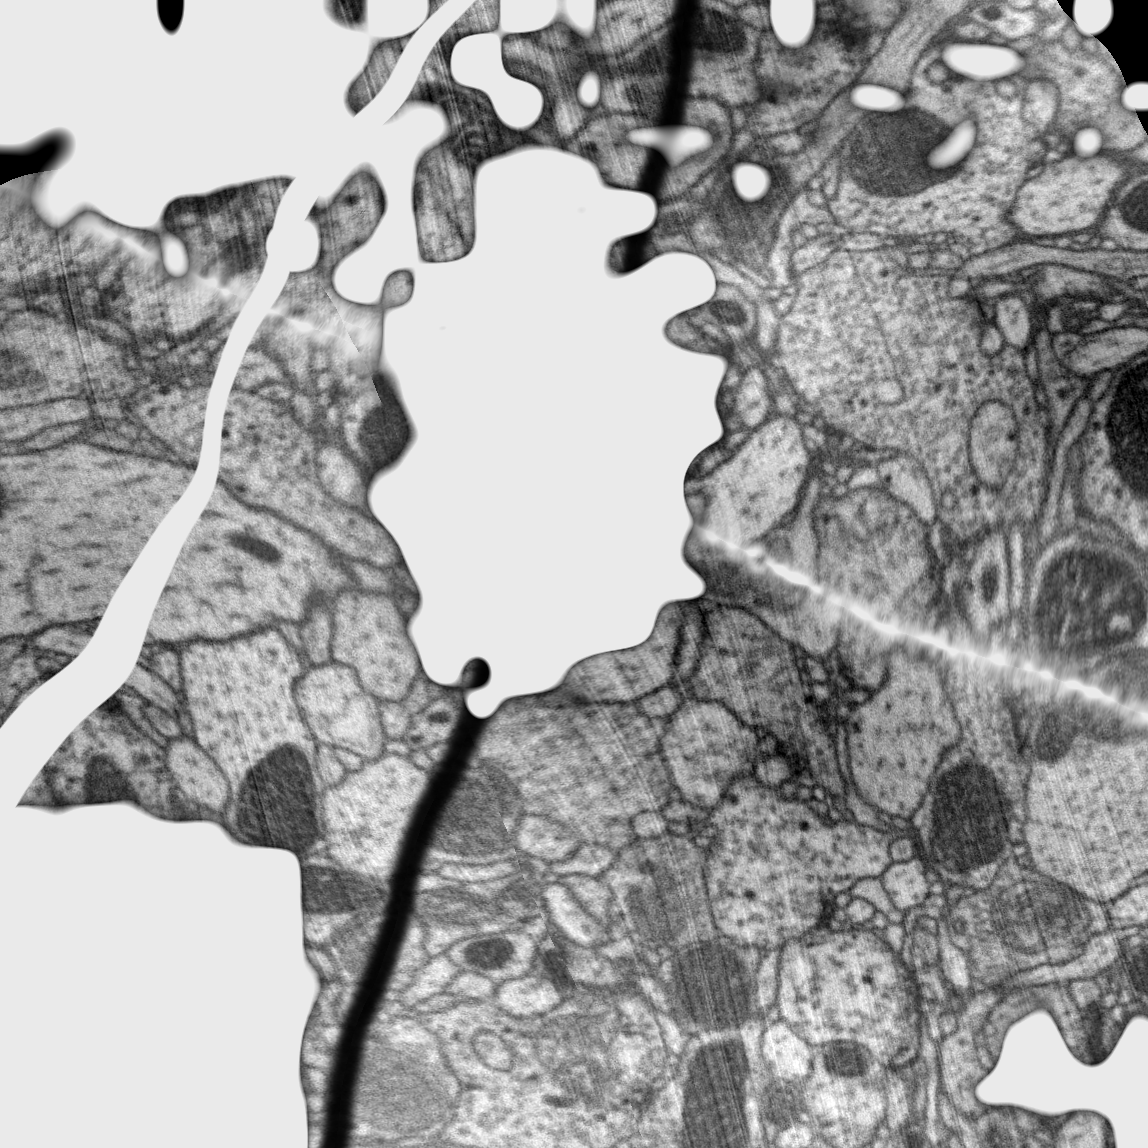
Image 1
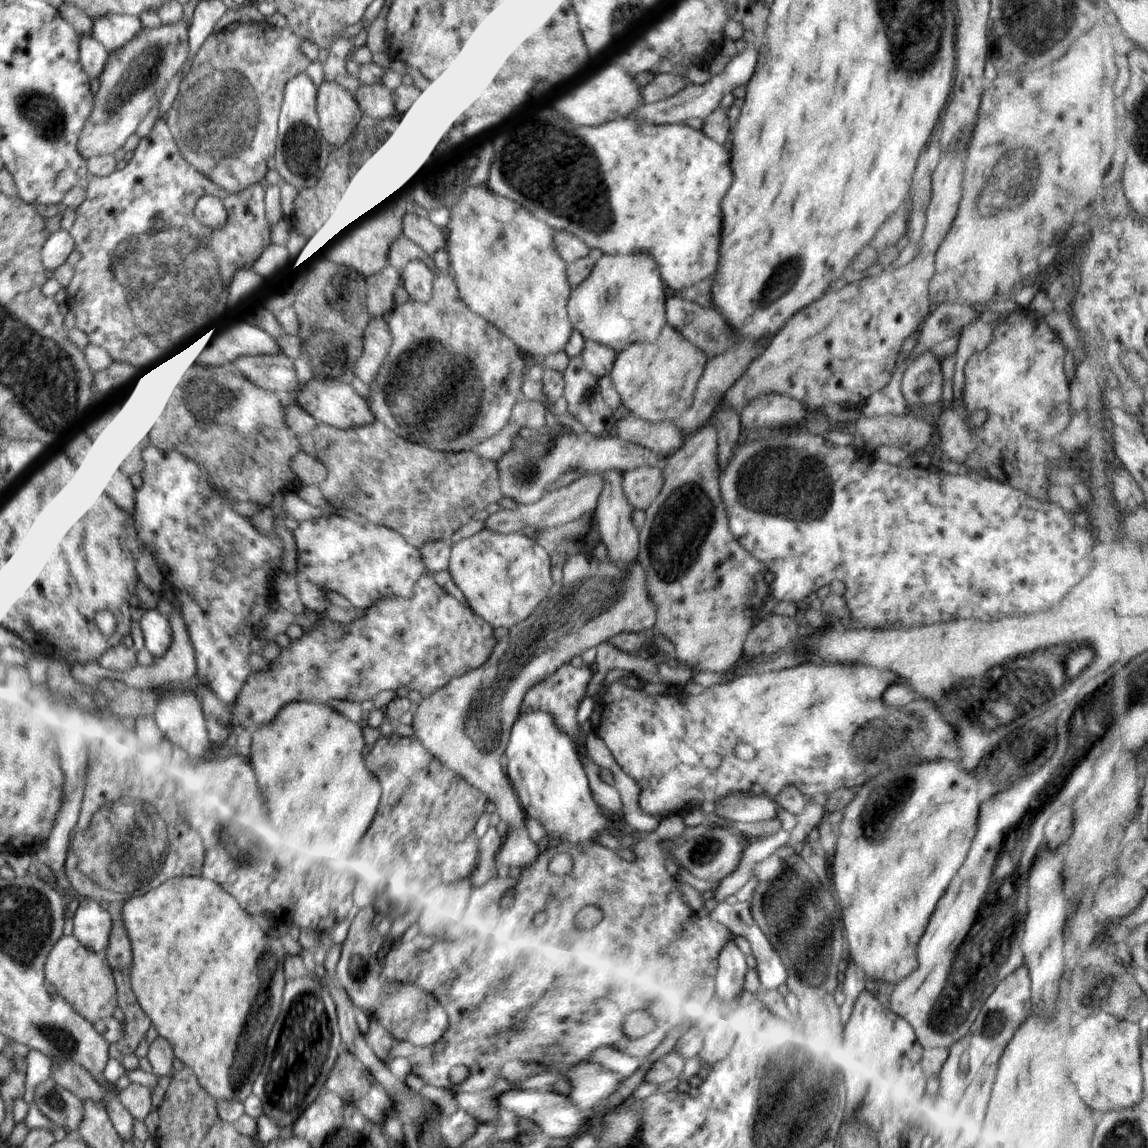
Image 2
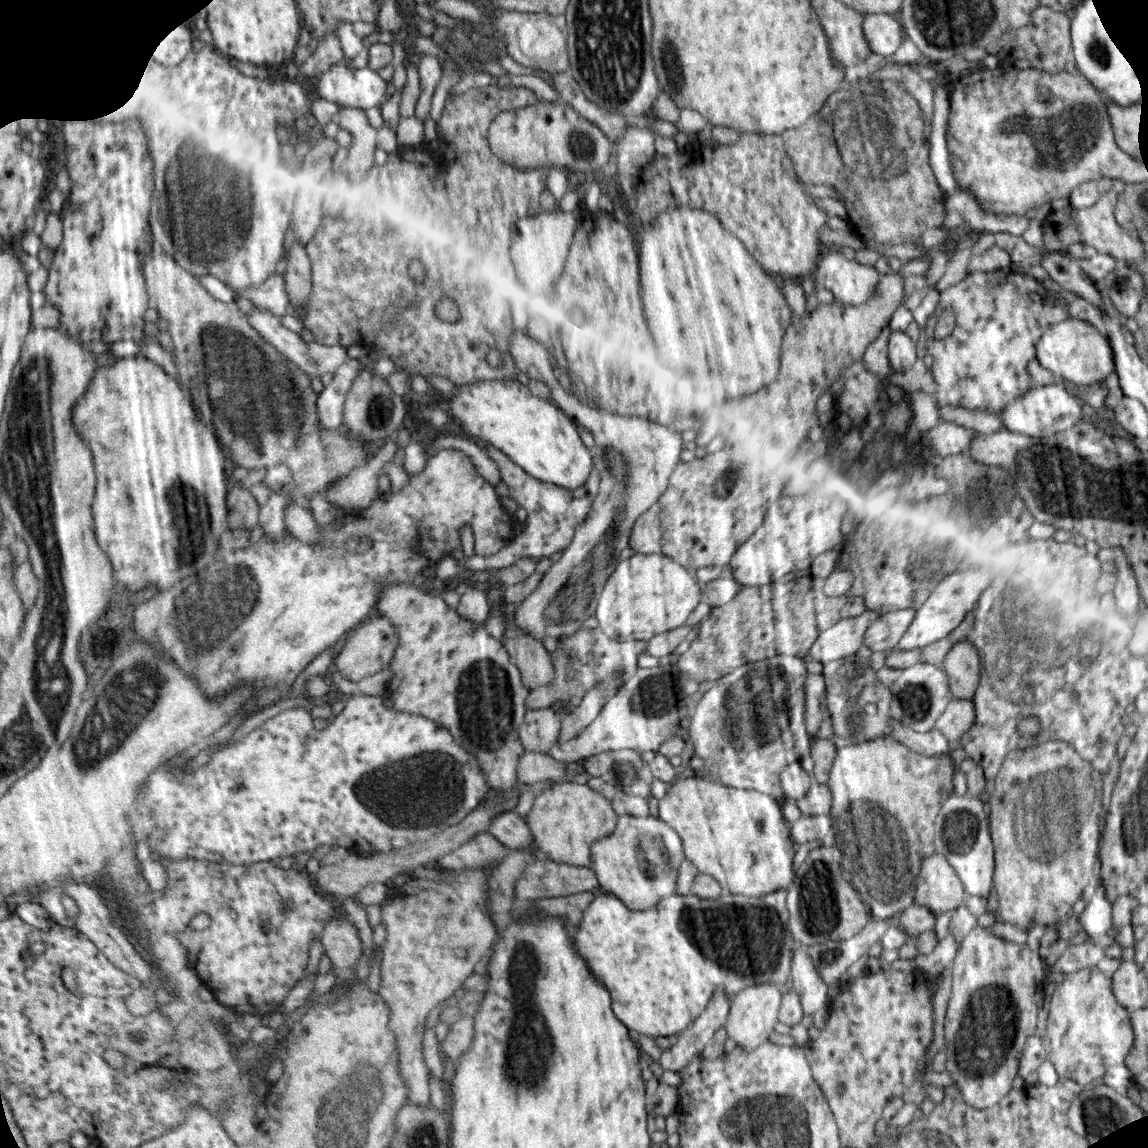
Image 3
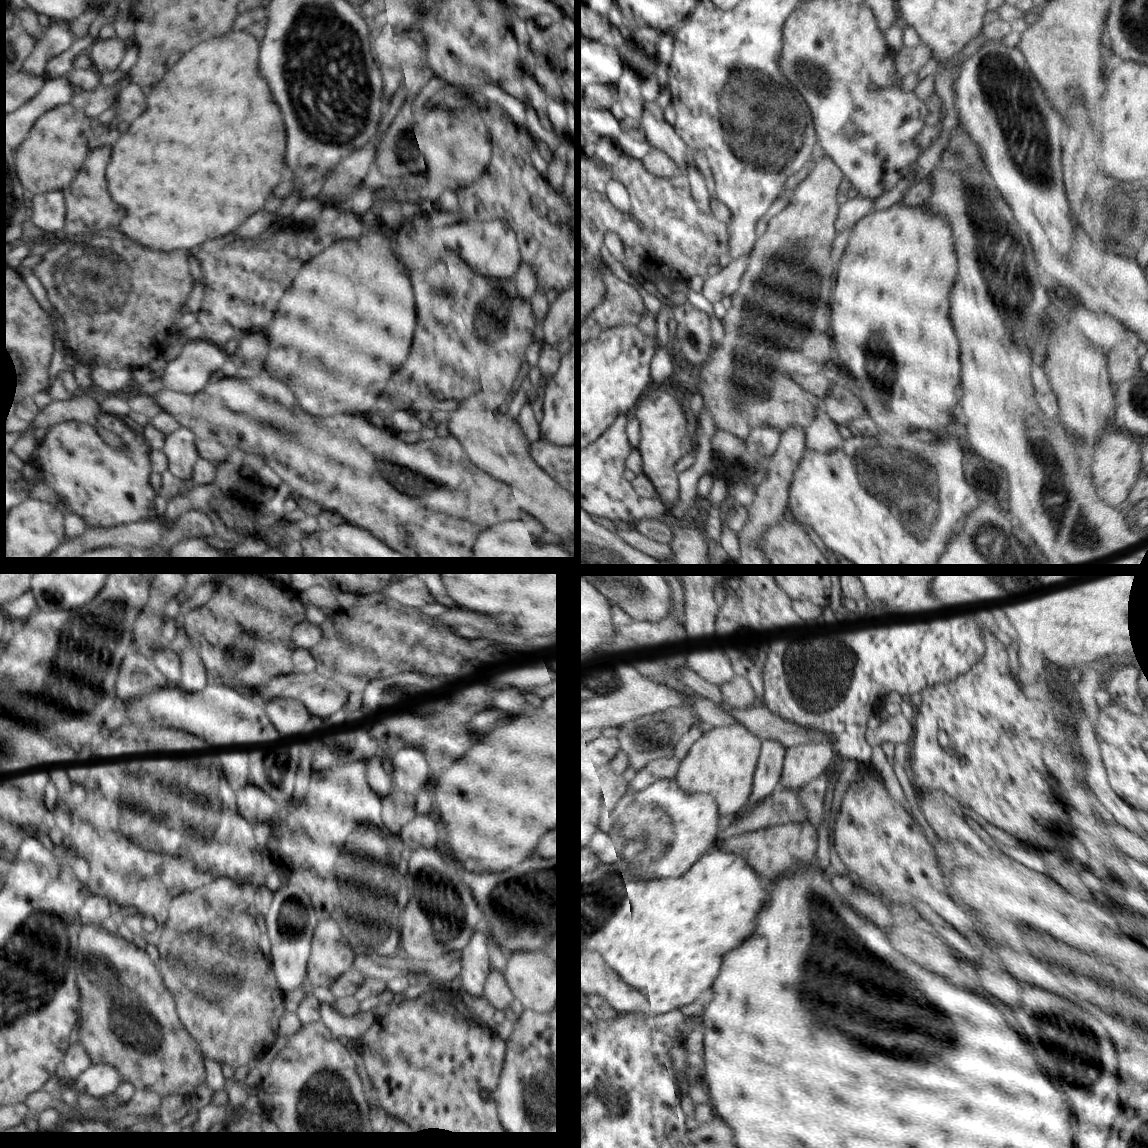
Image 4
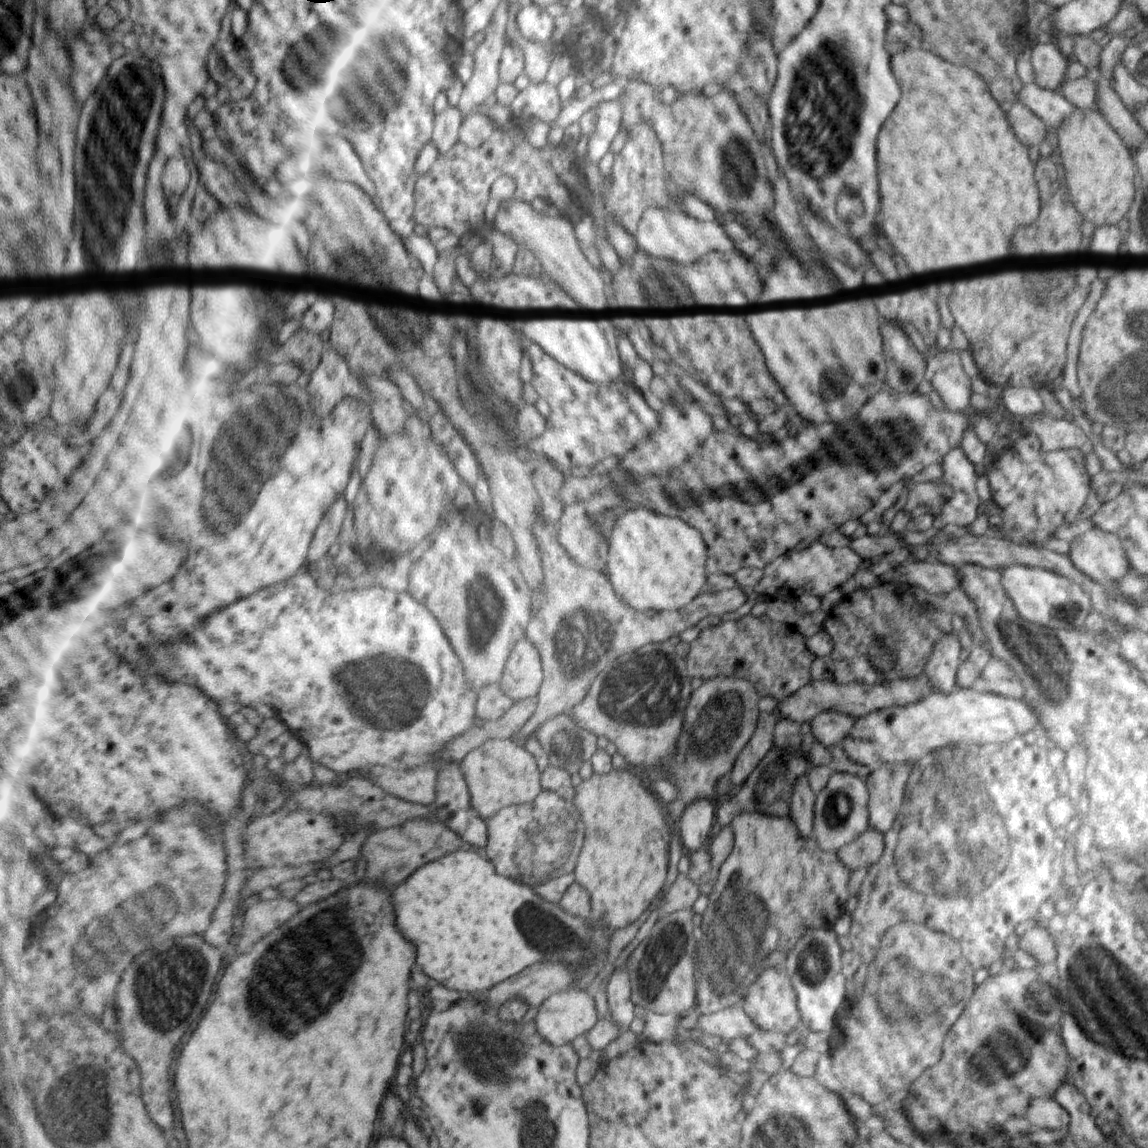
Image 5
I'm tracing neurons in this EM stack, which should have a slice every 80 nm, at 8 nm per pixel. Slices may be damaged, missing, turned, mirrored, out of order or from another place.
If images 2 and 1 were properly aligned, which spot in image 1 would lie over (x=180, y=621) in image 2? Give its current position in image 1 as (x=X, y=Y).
(x=839, y=888)

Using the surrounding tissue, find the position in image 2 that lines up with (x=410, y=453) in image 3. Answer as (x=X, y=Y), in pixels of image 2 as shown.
(x=679, y=812)

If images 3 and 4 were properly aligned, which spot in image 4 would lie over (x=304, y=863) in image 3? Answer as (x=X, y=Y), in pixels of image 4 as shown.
(x=914, y=705)

